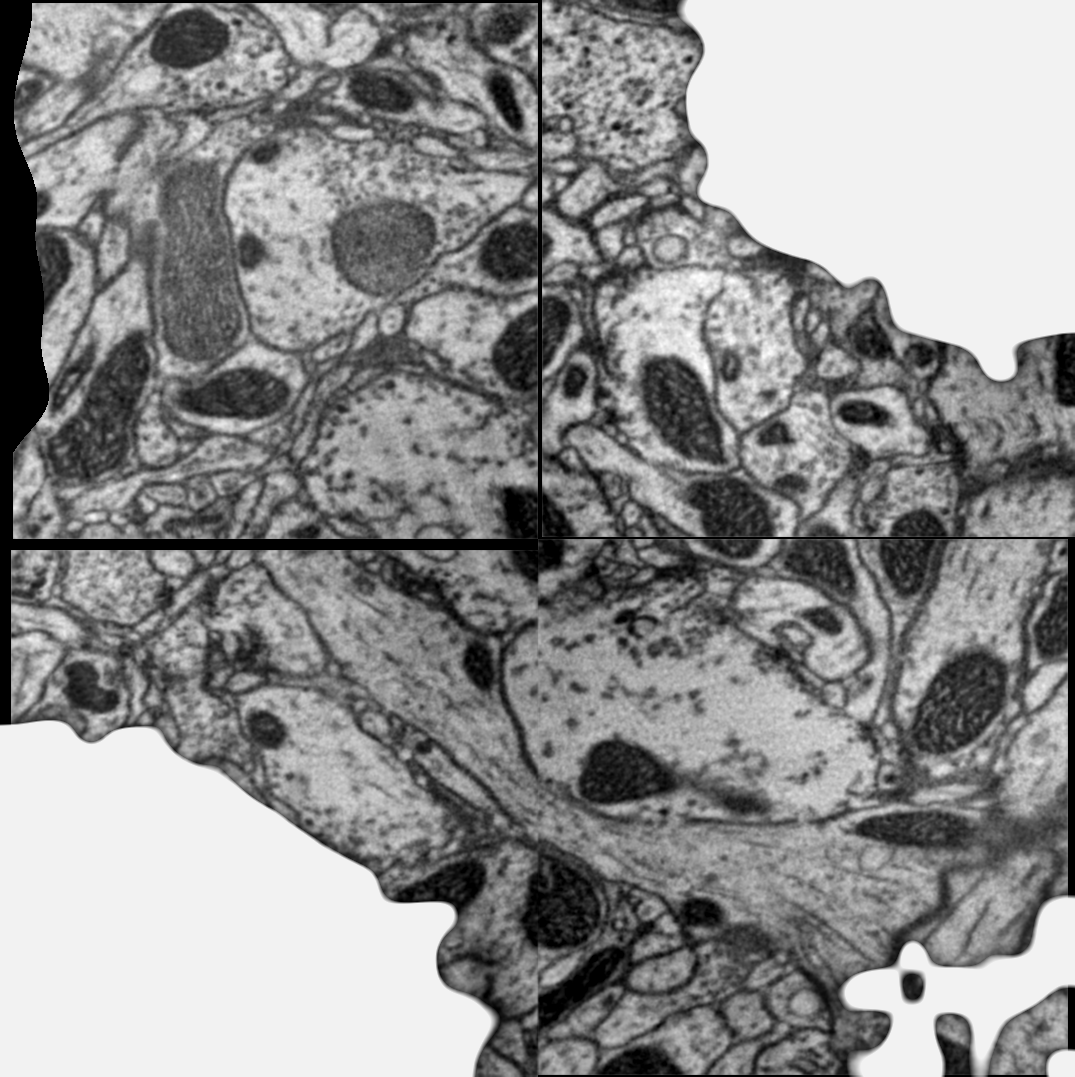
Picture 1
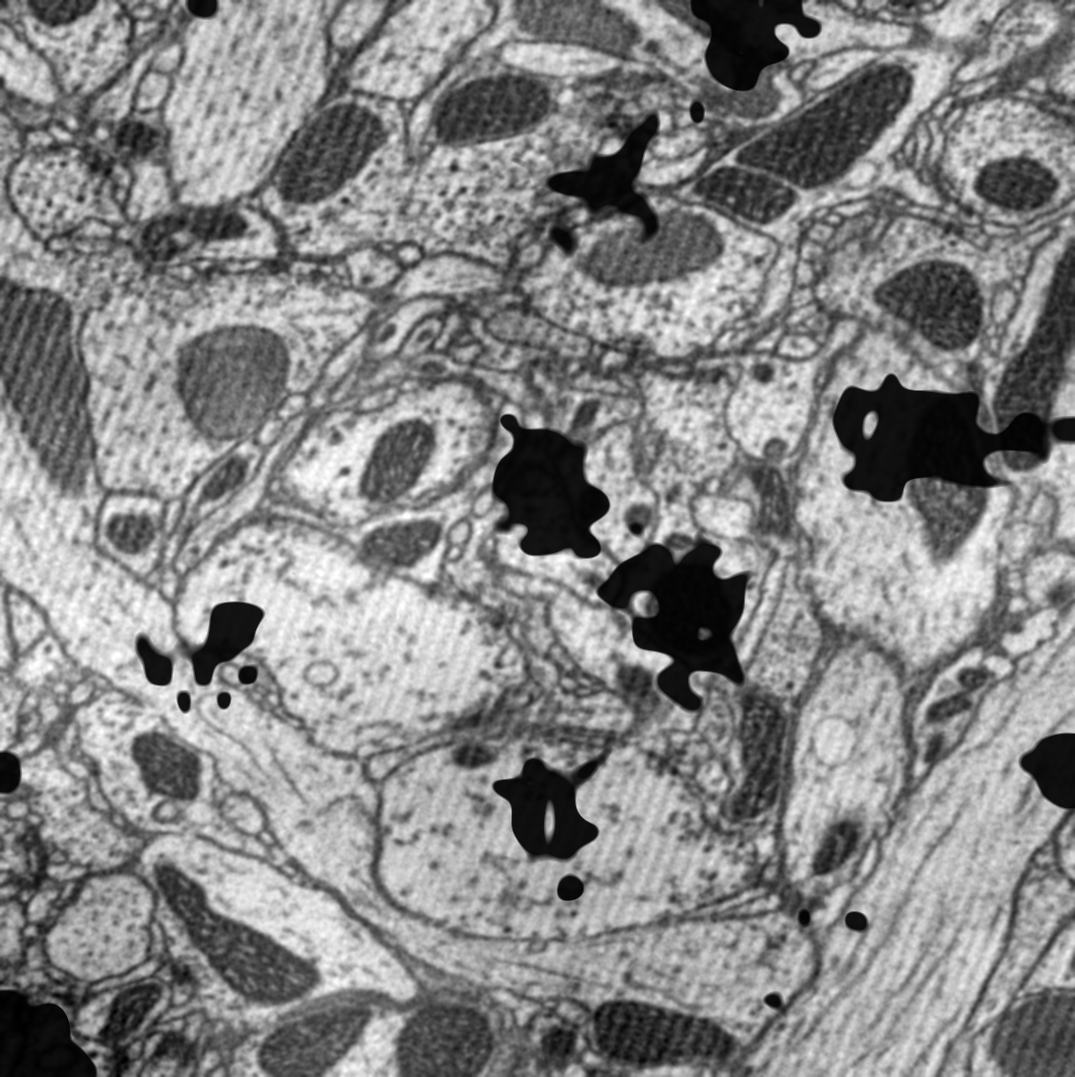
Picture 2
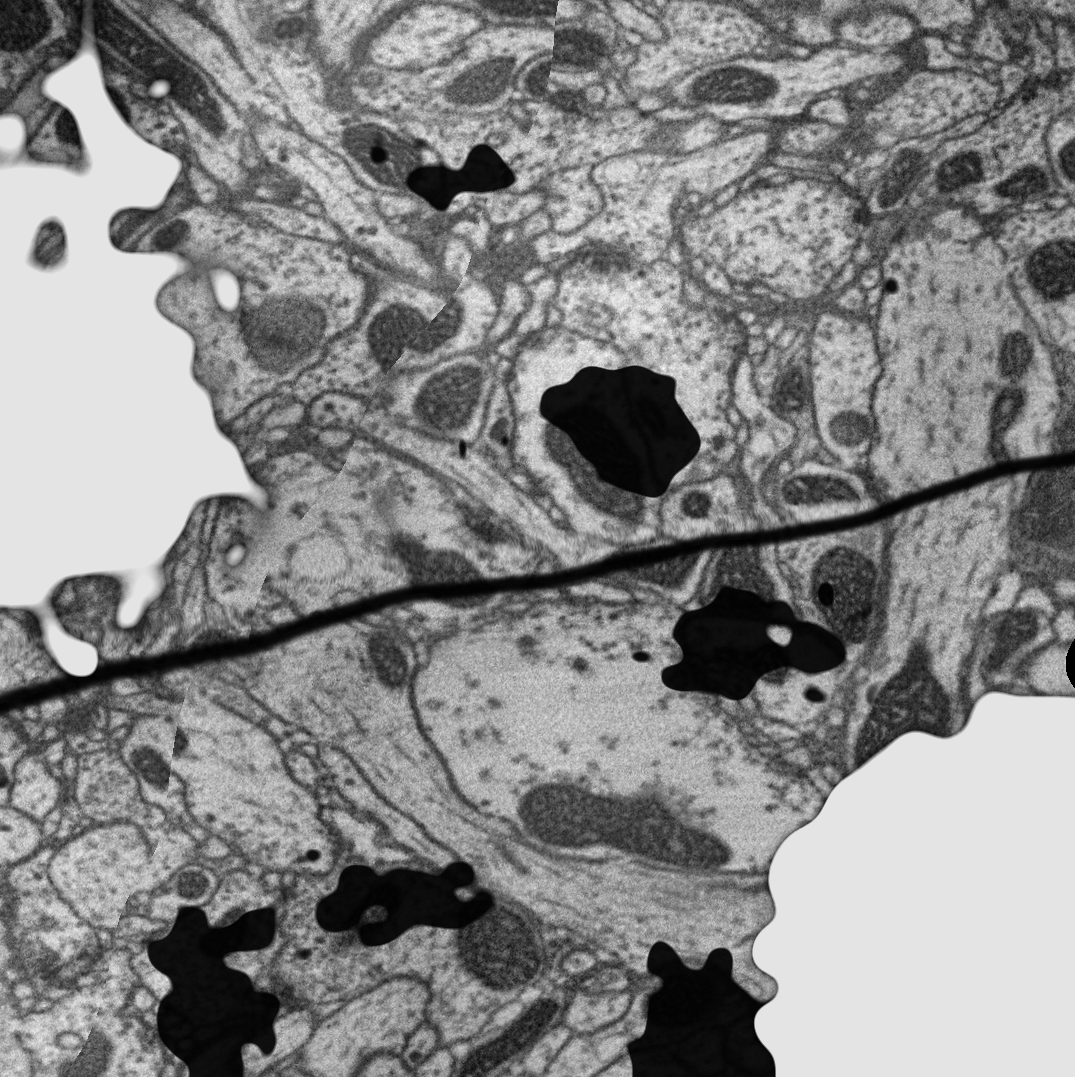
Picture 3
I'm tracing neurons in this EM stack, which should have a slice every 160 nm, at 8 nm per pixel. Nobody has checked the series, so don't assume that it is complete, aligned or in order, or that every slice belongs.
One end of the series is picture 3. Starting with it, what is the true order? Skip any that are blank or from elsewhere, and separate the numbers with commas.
3, 1, 2

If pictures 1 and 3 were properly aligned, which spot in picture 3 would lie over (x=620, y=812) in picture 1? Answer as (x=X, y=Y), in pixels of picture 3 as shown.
(x=557, y=859)

